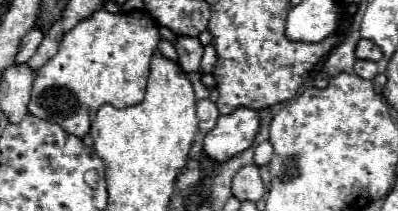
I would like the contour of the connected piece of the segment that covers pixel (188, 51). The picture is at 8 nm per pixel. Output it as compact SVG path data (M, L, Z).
M179 36L175 50L179 54L179 64L181 66L195 66L195 72L199 72L199 62L203 56L203 46L197 38L189 36Z

